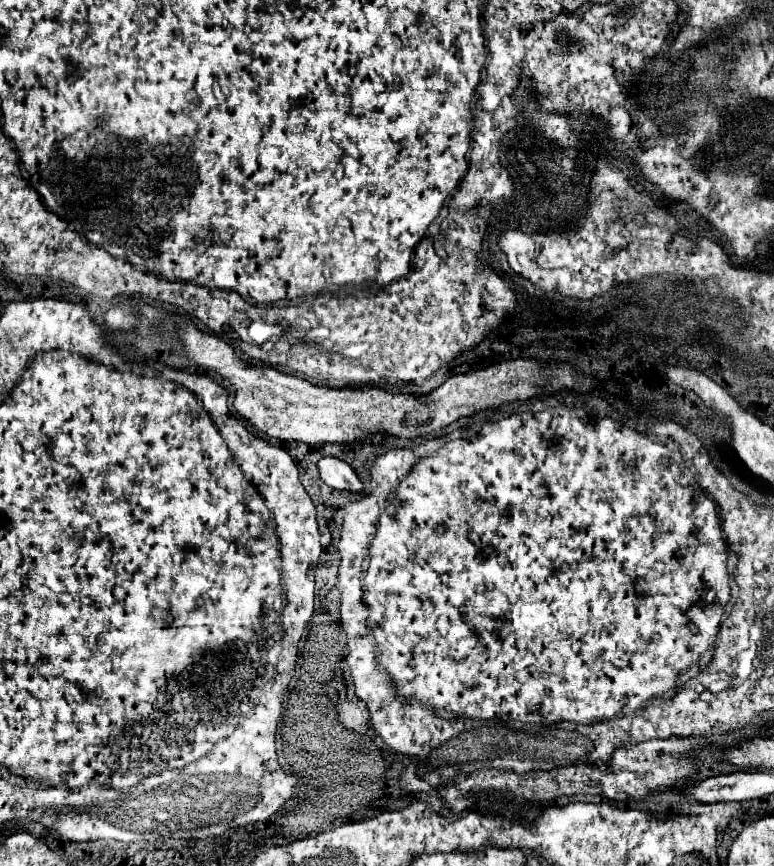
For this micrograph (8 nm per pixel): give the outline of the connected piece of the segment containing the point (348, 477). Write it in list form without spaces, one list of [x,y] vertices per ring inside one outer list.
[[[323,457],[317,467],[319,467],[319,473],[321,473],[321,479],[329,487],[339,489],[339,491],[355,491],[355,493],[363,491],[363,483],[359,481],[359,477],[351,469],[351,465],[347,465],[343,459]]]

